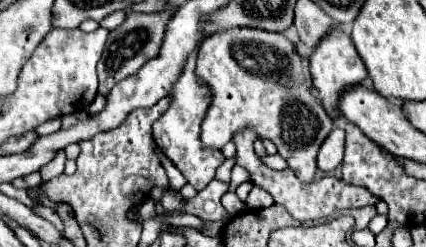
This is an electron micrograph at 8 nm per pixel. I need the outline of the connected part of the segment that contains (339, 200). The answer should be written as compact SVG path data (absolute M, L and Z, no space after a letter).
M245 127L245 129L241 129L241 131L237 131L237 133L233 135L231 141L233 141L235 147L237 147L237 157L235 157L235 161L237 161L237 165L245 167L245 169L251 173L251 181L253 181L257 187L265 189L265 191L275 199L275 203L283 205L297 221L307 223L307 221L315 221L315 219L325 219L325 217L329 217L329 215L333 215L333 213L337 213L337 211L347 211L347 209L353 209L353 207L375 205L375 203L379 201L379 199L373 197L367 189L355 187L355 185L347 185L347 183L343 183L343 181L337 179L337 177L325 177L325 179L321 179L319 183L313 181L313 183L305 185L305 183L299 183L299 179L295 177L295 173L293 173L291 169L285 169L285 171L273 171L273 169L269 169L269 167L257 157L257 153L255 153L255 149L253 149L253 143L257 141L257 137L259 137L259 135L257 135L251 127Z

